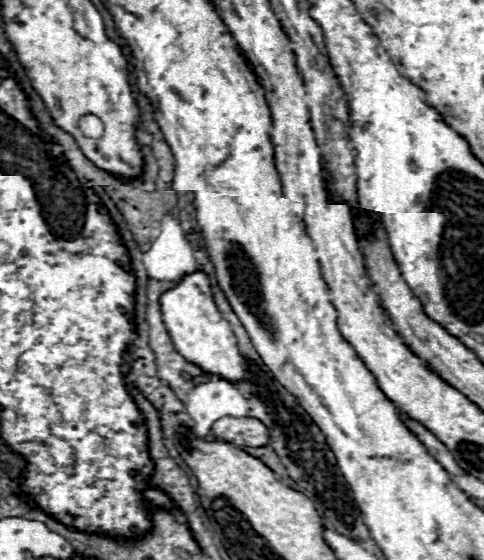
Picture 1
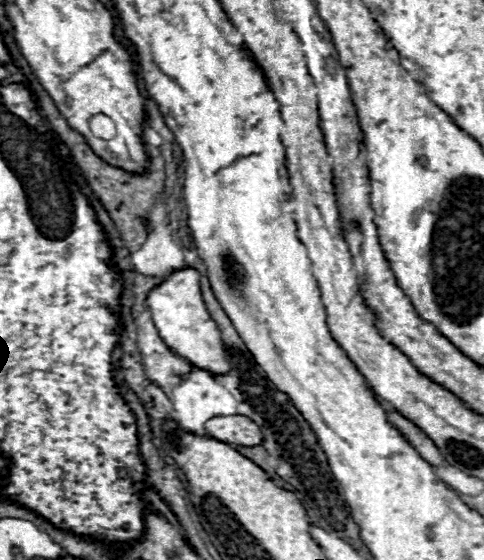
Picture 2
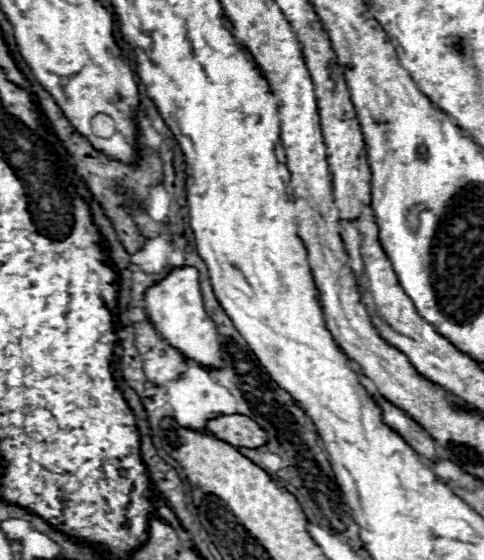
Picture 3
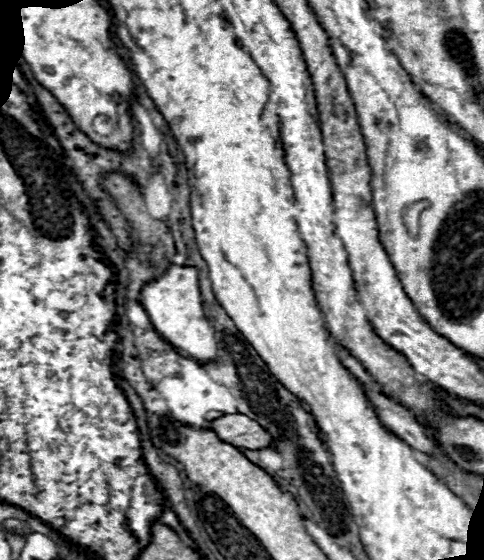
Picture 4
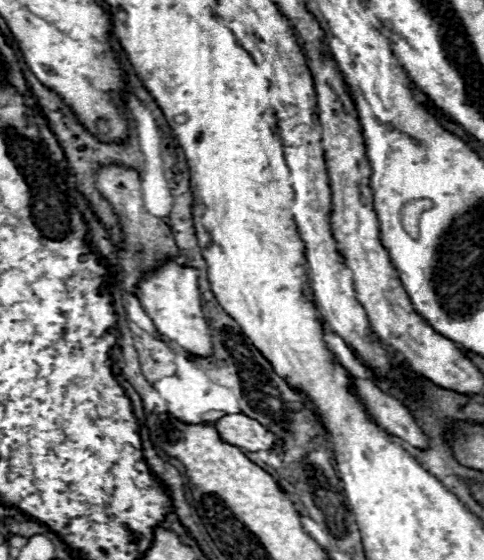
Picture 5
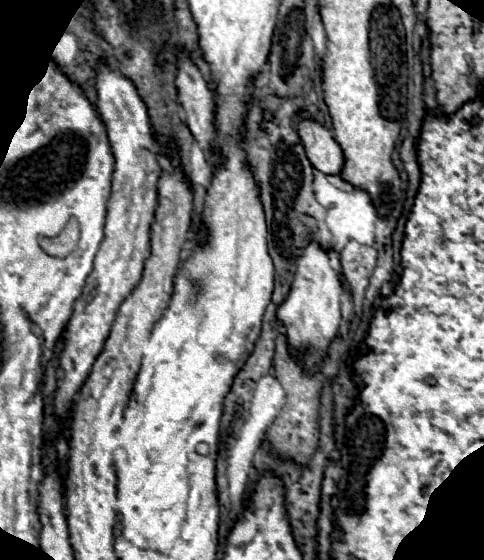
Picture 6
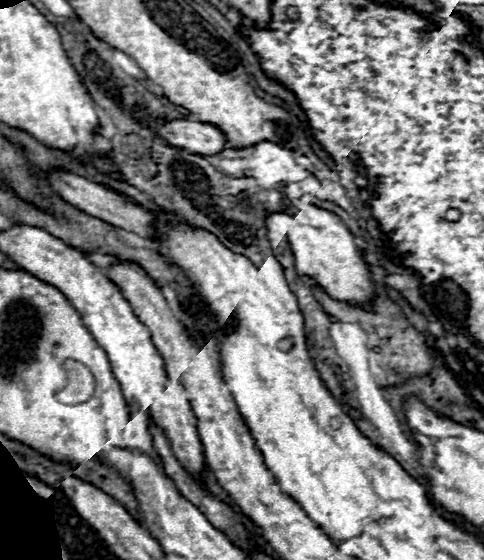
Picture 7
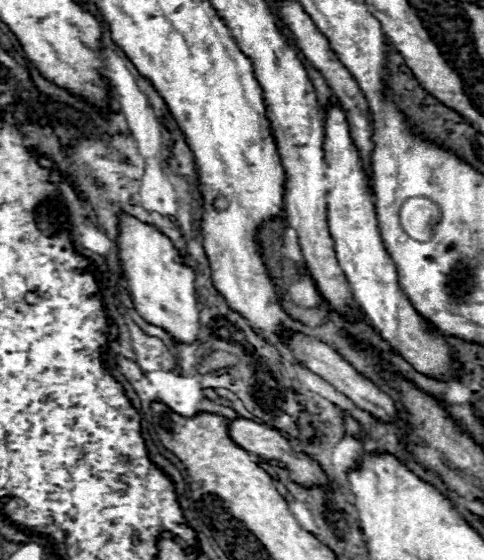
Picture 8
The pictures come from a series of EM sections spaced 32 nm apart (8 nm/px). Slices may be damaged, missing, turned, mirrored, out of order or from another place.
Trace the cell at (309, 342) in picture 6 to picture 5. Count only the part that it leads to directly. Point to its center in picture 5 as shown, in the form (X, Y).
(170, 296)

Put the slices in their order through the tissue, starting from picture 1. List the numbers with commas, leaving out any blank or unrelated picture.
1, 2, 3, 4, 5, 6, 7, 8

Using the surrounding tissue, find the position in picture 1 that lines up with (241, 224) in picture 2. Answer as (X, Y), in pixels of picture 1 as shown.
(251, 225)

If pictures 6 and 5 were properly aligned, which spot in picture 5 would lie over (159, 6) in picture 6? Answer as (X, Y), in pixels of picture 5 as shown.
(461, 465)

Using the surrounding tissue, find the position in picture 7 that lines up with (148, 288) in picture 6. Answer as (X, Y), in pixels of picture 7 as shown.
(173, 359)

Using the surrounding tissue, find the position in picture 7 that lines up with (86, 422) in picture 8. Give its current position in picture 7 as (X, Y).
(361, 119)

